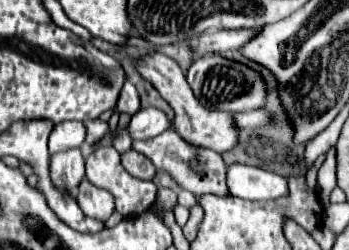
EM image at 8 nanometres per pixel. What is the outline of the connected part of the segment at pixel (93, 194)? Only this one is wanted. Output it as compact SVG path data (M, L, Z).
M83 180L79 184L75 200L79 202L79 208L83 210L83 214L89 214L89 218L95 218L95 220L105 222L115 210L113 196L107 190L93 186L89 180Z

